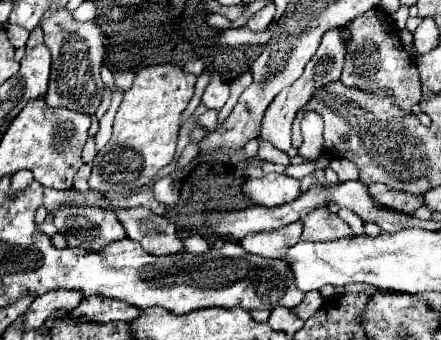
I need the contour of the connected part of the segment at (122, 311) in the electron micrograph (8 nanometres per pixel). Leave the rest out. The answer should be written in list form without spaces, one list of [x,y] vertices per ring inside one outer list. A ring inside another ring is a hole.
[[[102,296],[84,298],[72,312],[74,318],[84,318],[90,322],[134,320],[140,314],[136,306],[126,306],[126,302],[118,302],[116,298],[102,298]]]

